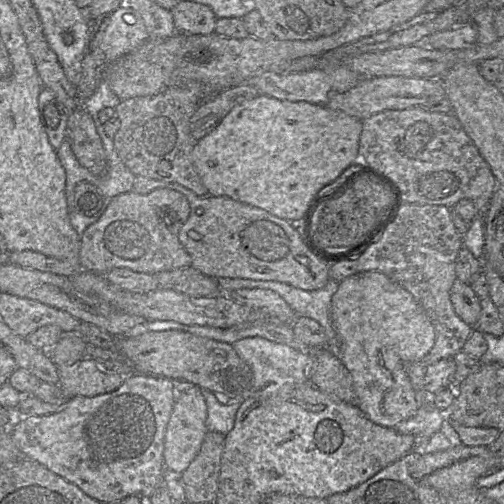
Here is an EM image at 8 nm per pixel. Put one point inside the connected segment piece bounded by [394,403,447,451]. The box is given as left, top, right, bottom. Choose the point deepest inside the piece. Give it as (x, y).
(428, 420)

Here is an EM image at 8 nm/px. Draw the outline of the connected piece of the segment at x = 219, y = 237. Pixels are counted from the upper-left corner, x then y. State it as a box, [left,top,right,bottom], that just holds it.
[135,176,330,291]

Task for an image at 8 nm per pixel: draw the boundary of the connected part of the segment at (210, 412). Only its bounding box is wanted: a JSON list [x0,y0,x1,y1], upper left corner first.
[203,391,242,435]

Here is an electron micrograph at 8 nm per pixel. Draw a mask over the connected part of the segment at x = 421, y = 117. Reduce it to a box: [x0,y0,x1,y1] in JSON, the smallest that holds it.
[359,107,498,215]

